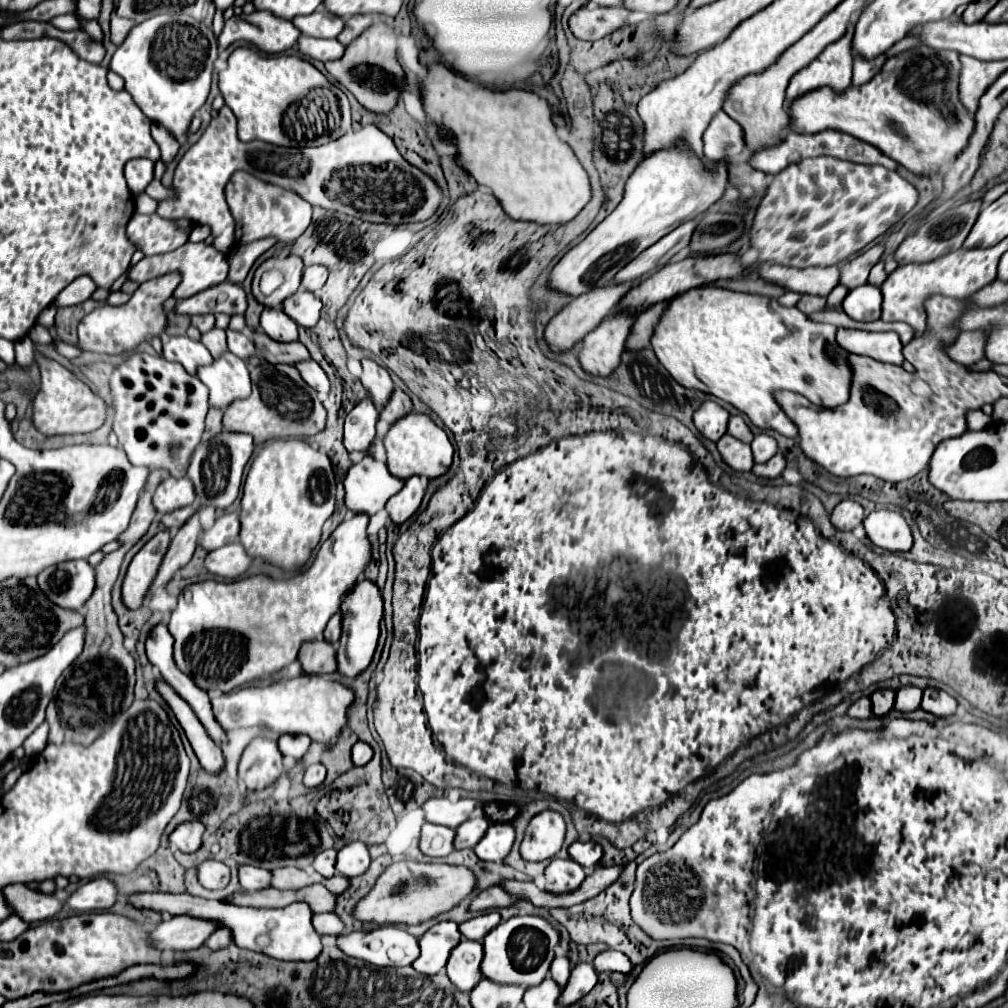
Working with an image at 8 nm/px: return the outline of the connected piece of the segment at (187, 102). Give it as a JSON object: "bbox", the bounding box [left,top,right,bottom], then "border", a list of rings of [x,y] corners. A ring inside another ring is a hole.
{"bbox":[110,15,216,141],"border":[[[156,15],[140,25],[136,25],[126,41],[118,47],[110,61],[110,69],[124,77],[126,91],[134,97],[136,105],[142,109],[142,113],[168,129],[172,137],[178,141],[184,141],[188,125],[194,117],[194,113],[206,103],[206,97],[210,93],[210,79],[212,79],[212,63],[216,59],[216,37],[210,27],[202,25],[200,21],[186,17],[186,15]]]}

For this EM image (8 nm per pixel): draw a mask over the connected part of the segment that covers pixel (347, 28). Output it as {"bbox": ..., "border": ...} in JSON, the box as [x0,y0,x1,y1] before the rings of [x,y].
{"bbox":[338,15,372,45],"border":[[[354,15],[354,17],[346,19],[346,21],[344,21],[344,29],[342,29],[342,33],[338,35],[338,41],[340,41],[342,45],[348,45],[348,43],[350,43],[352,39],[356,39],[370,23],[372,23],[370,15]]]}

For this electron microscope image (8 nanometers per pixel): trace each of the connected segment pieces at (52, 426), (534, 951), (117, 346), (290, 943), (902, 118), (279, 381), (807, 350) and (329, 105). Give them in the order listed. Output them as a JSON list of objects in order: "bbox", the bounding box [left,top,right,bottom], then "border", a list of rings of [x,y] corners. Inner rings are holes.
[{"bbox":[32,351,108,437],"border":[[[34,351],[34,359],[40,367],[42,387],[32,401],[32,425],[46,437],[92,433],[100,429],[108,413],[108,405],[104,403],[104,399],[92,393],[92,389],[80,379],[76,379],[64,365],[40,355],[38,351]]]},{"bbox":[480,917,558,987],"border":[[[512,917],[502,921],[484,937],[484,961],[480,971],[494,983],[534,987],[548,975],[558,939],[558,931],[542,917]]]},{"bbox":[78,271,180,355],"border":[[[172,271],[172,273],[160,275],[156,279],[142,283],[132,293],[132,297],[120,307],[110,307],[110,305],[96,307],[78,325],[78,347],[82,351],[118,355],[118,353],[136,349],[140,343],[144,343],[150,337],[160,337],[168,323],[166,313],[164,313],[164,301],[174,293],[178,283],[180,283],[180,273]]]},{"bbox":[128,893,322,961],"border":[[[132,893],[128,895],[128,903],[136,909],[152,909],[170,915],[190,915],[202,919],[216,919],[222,927],[232,929],[234,943],[238,947],[266,953],[274,959],[284,961],[312,961],[322,951],[320,935],[312,927],[312,911],[306,903],[294,903],[282,909],[256,909],[256,907],[238,907],[222,901],[206,901],[202,897],[194,897],[190,893]]]},{"bbox":[790,45,974,177],"border":[[[928,45],[906,49],[890,57],[864,85],[850,85],[842,93],[820,87],[790,103],[790,121],[796,133],[820,133],[824,129],[854,135],[904,165],[918,177],[946,169],[968,145],[974,117],[960,103],[960,53],[930,49]]]},{"bbox":[224,365,326,445],"border":[[[266,365],[250,369],[252,395],[246,401],[234,401],[224,411],[224,429],[230,433],[248,433],[254,437],[254,445],[260,445],[268,439],[280,437],[312,437],[324,431],[326,427],[326,409],[318,401],[316,393],[298,377],[298,371],[292,365]]]},{"bbox":[650,285,850,437],"border":[[[708,285],[690,289],[668,301],[666,311],[654,327],[650,345],[660,365],[682,387],[696,389],[730,403],[748,415],[748,419],[760,429],[772,429],[784,437],[796,437],[794,423],[782,415],[782,409],[778,409],[778,403],[774,401],[774,391],[802,393],[814,405],[824,409],[834,409],[846,403],[850,391],[850,367],[846,365],[848,353],[838,349],[834,337],[834,325],[814,323],[796,307],[784,307],[776,299],[762,295],[736,293],[724,287]]]},{"bbox":[220,47,350,147],"border":[[[238,47],[228,57],[228,67],[220,71],[220,91],[226,105],[238,119],[240,141],[266,141],[282,147],[314,147],[338,139],[350,129],[350,111],[346,107],[348,99],[342,91],[328,83],[328,79],[308,61],[290,55],[262,57],[248,47]]]}]

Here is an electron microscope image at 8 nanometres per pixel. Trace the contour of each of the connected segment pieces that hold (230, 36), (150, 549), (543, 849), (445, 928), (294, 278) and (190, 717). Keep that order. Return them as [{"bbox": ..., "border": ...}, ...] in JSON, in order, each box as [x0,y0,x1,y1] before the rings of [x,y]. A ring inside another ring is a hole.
[{"bbox":[218,11,300,53],"border":[[[254,11],[250,15],[230,17],[218,41],[224,49],[234,41],[248,41],[264,53],[282,53],[290,49],[298,37],[300,31],[292,21],[278,19],[270,11]]]},{"bbox":[122,531,170,609],"border":[[[160,531],[136,553],[132,563],[128,565],[122,583],[122,603],[128,609],[142,607],[146,589],[150,587],[150,581],[154,581],[154,573],[158,571],[158,565],[162,563],[168,545],[170,545],[170,533]]]},{"bbox":[520,811,566,861],"border":[[[542,811],[534,815],[524,831],[520,855],[524,861],[552,859],[560,849],[566,833],[566,823],[556,811]]]},{"bbox":[412,921,460,975],"border":[[[440,921],[420,937],[420,957],[412,967],[422,975],[436,975],[448,961],[450,951],[460,943],[458,925],[452,921]]]},{"bbox":[252,255,302,307],"border":[[[288,255],[288,257],[270,257],[266,259],[256,271],[268,271],[268,269],[278,269],[282,275],[284,275],[284,283],[272,293],[272,295],[262,295],[260,293],[260,287],[258,287],[258,281],[260,281],[260,275],[254,277],[254,283],[252,283],[252,293],[256,297],[258,303],[266,305],[266,307],[282,307],[282,301],[290,295],[294,295],[298,289],[300,289],[300,281],[302,281],[302,261],[296,257],[296,255]]]},{"bbox":[154,679,224,773],"border":[[[156,679],[154,683],[156,691],[162,695],[162,699],[168,703],[168,707],[172,709],[174,717],[178,719],[178,723],[182,725],[200,765],[206,769],[206,771],[212,771],[212,773],[218,773],[224,765],[224,755],[222,755],[222,749],[208,737],[204,725],[198,721],[198,717],[194,715],[192,707],[164,681],[164,679]]]}]

